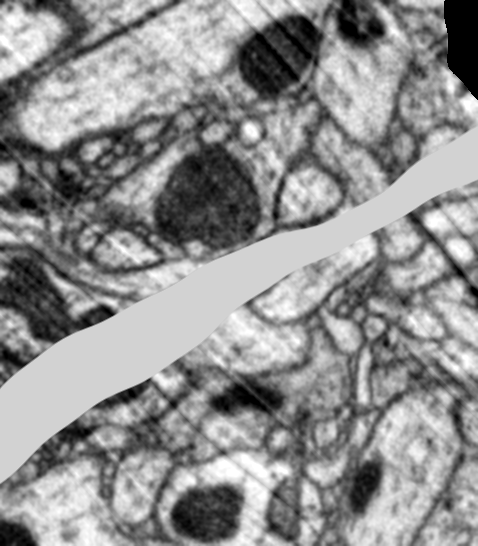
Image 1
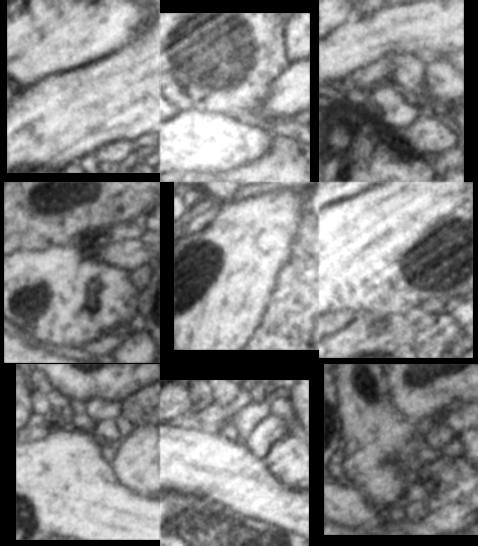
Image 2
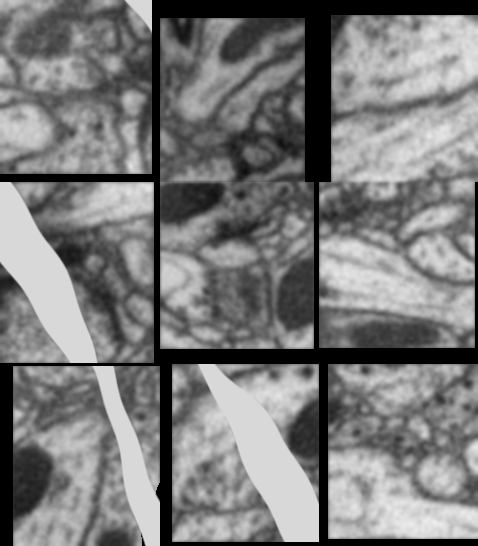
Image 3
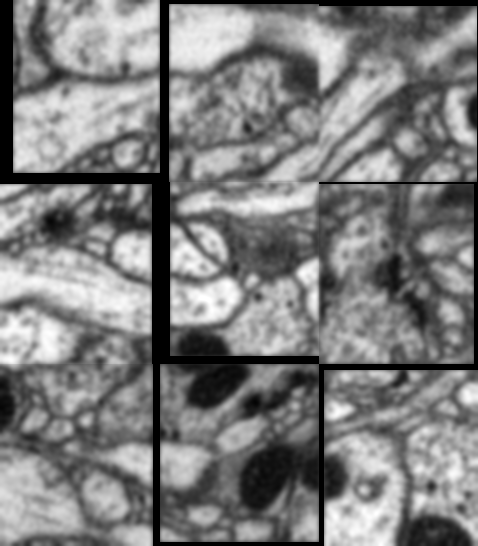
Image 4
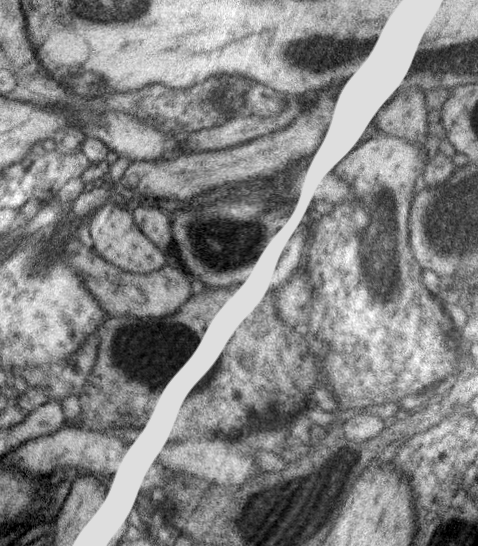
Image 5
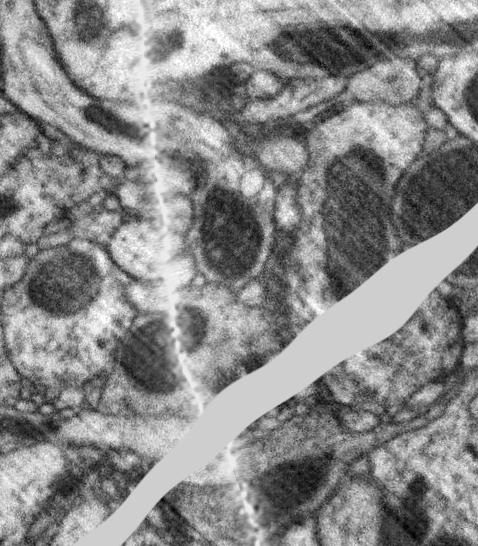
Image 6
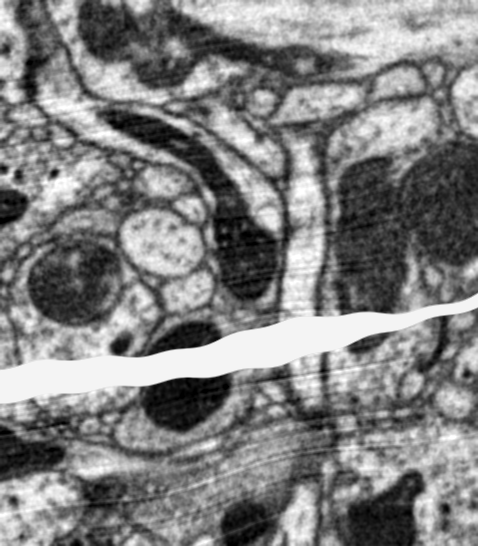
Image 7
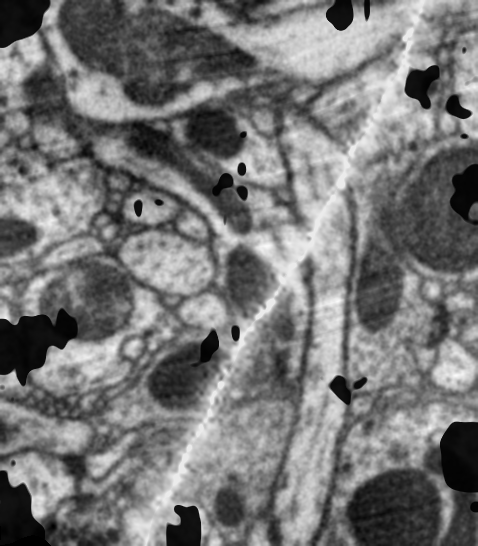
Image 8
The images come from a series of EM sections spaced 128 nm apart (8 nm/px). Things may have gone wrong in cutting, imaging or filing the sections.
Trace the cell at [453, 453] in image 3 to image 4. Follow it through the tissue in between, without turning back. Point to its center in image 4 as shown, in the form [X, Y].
[105, 494]

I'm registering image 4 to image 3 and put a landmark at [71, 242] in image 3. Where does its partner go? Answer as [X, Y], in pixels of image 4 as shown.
[371, 257]

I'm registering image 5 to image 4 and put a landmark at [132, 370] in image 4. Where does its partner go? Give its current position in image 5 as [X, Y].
[102, 357]

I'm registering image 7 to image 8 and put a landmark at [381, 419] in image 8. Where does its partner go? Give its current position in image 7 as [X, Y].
[370, 439]

